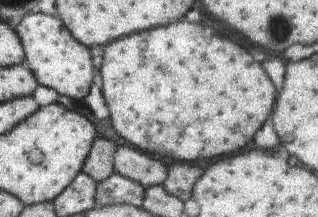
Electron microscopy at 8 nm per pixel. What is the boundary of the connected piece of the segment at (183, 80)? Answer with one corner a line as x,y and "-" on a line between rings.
179,20
179,22
169,24
169,26
163,26
163,28
151,28
147,32
137,32
137,34
125,36
125,38
118,38
105,46
103,62
99,71
103,80
103,97
111,114
111,124
117,134
124,138
126,142
129,142
129,144
133,144
141,152
147,154
155,154
157,152
158,154
161,153
165,154
165,156
171,156
174,160
181,162
203,162
203,160
211,160
211,158
235,154
241,148
245,148
249,142
253,142
255,132
269,118
271,108
275,104
275,98
273,98
275,96
275,88
273,88
269,76
265,74
263,66
259,62
255,62
253,56
247,50
243,50
237,42
233,42
231,38
217,36
211,30
213,28
207,28
207,26
201,26
201,24
189,24
185,20

